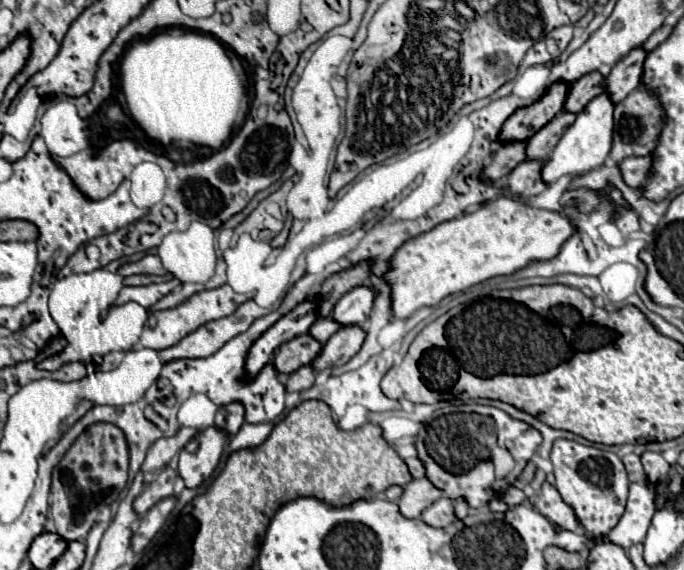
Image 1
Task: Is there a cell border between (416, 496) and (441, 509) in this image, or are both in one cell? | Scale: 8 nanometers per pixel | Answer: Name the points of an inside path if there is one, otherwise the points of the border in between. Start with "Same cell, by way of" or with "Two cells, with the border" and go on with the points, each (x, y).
Two cells, with the border (430, 506), (434, 502), (436, 502), (436, 500), (439, 500), (440, 498), (442, 498), (442, 496), (445, 495)

